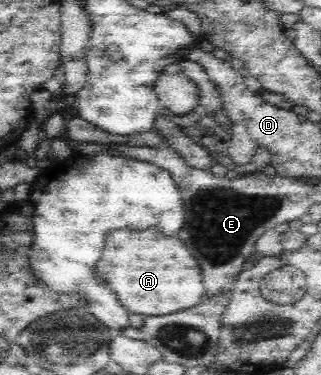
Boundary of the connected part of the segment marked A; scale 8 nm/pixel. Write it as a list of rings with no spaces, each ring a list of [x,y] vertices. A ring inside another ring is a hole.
[[[157,228],[149,230],[111,230],[105,238],[101,262],[95,268],[121,304],[133,314],[165,316],[202,302],[205,294],[201,268],[179,238],[161,236]]]

